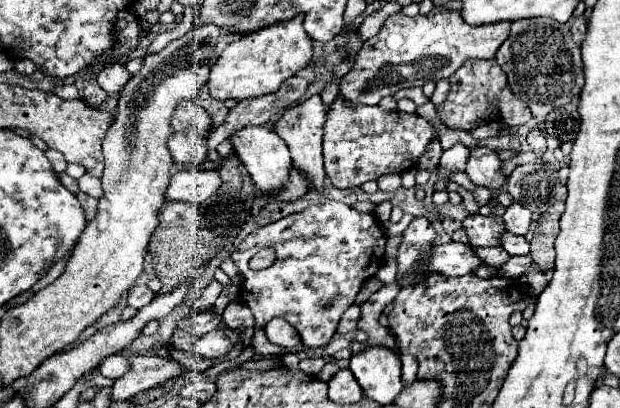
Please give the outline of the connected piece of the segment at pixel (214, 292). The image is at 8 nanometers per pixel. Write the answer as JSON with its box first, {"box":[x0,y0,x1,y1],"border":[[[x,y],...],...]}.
{"box":[193,281,221,309],"border":[[[211,281],[211,285],[203,291],[203,295],[193,303],[193,309],[205,309],[205,307],[211,307],[215,303],[215,299],[219,297],[221,293],[221,285],[217,281]]]}

